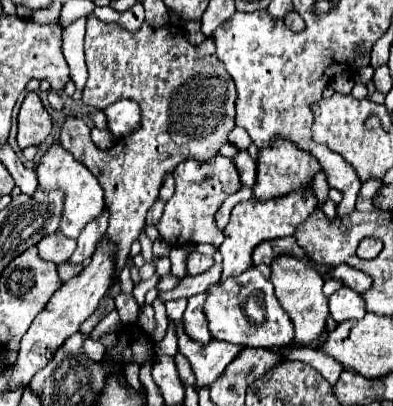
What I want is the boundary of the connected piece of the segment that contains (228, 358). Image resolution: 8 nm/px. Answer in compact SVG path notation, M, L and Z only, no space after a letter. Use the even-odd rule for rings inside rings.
M177 322L175 324L177 338L179 338L179 352L191 362L191 370L195 374L195 386L197 390L211 386L223 372L225 368L237 358L237 354L243 350L235 344L211 340L207 346L195 344L185 332L183 326Z

